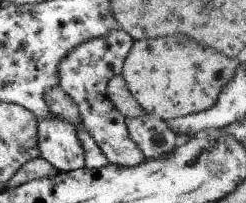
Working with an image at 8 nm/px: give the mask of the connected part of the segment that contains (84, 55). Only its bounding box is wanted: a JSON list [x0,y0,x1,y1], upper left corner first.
[58,29,145,167]

